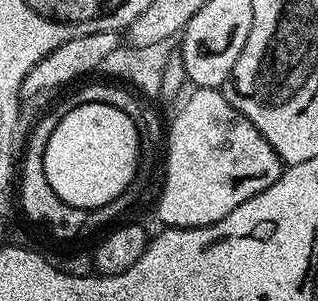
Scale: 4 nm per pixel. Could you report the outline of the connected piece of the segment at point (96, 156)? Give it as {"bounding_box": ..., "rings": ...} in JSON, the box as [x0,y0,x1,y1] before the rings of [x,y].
{"bounding_box":[44,103,139,209],"rings":[[[85,103],[69,110],[48,137],[44,173],[60,201],[79,209],[99,209],[133,184],[139,160],[138,125],[111,103]]]}

